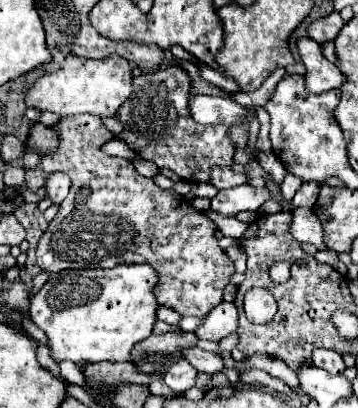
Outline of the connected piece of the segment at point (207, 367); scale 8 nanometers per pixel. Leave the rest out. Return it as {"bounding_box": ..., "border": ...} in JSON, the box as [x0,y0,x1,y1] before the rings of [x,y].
{"bounding_box":[180,348,222,374],"border":[[[182,348],[180,354],[200,372],[206,372],[206,374],[214,374],[218,370],[222,370],[222,360],[218,354],[214,352],[206,352],[206,350],[200,350],[200,348]]]}

